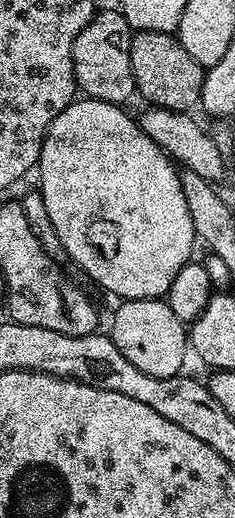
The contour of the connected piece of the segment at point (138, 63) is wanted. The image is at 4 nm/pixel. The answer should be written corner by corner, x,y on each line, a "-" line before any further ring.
134,31
129,53
131,54
131,70
137,83
137,92
143,99
149,100
145,102
154,108
166,108
176,112
189,112
200,105
206,69
201,68
199,62
195,62
195,58
187,54
187,50
183,50
176,35
167,32

